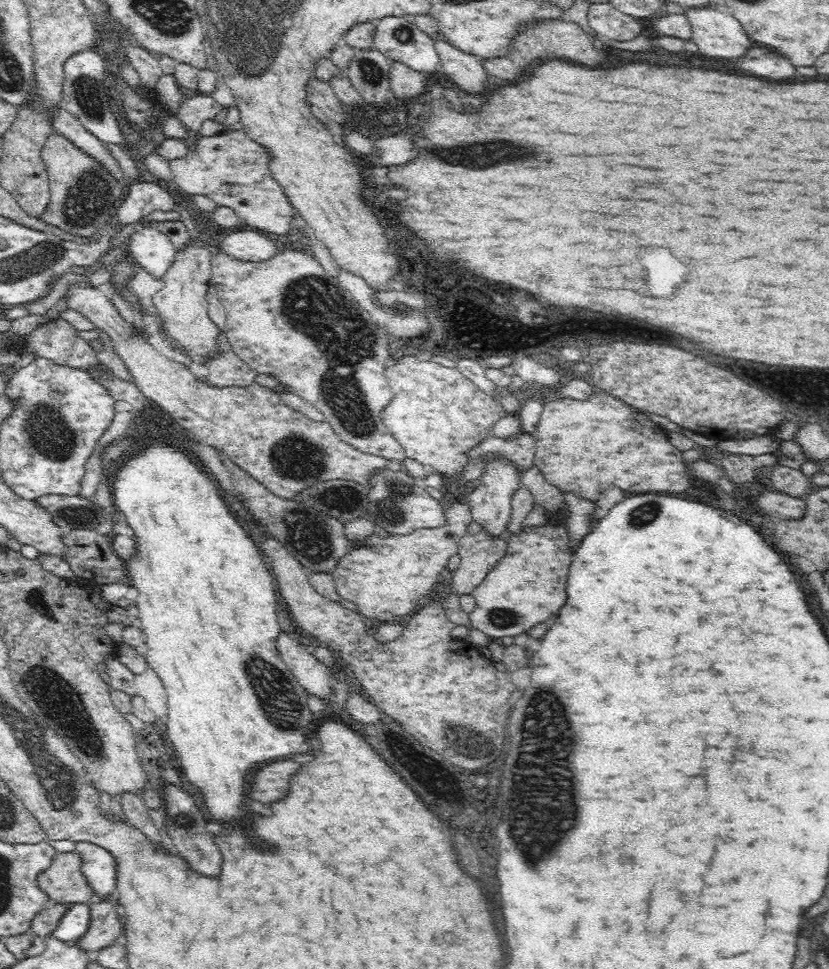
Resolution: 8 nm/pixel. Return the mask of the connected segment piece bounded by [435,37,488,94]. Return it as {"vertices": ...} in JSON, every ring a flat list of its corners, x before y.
{"vertices":[[439,37,435,49,442,64,441,70,449,80,458,84,458,88,474,94,480,94,486,88,488,73,476,55,462,52]]}

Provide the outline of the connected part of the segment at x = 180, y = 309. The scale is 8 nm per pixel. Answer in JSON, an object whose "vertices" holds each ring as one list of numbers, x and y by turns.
{"vertices":[[192,240,184,250,176,249,174,263,162,278,162,286,154,292,153,310,161,322,161,333,169,337,172,345,196,362,202,362,214,350,218,327,208,317,206,310,206,292,208,291,211,277,210,256,212,247,204,240]]}

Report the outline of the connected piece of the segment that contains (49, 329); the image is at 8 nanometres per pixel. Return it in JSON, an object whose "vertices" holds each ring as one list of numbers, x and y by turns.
{"vertices":[[65,318,50,319,24,336,25,351,35,358,47,358,56,364,85,368,98,364,95,350,76,334,77,328]]}

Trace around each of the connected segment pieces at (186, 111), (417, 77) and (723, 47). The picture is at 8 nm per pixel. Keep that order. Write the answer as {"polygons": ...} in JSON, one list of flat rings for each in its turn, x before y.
{"polygons":[[[197,95,182,99,175,116,188,132,196,134,201,130,205,120,214,121,222,111,224,111,223,106,220,106,210,95]],[[391,62,389,79,392,99,395,102,396,98,410,102,414,96,418,96,424,90,424,78,421,72,416,72,400,62]],[[718,6,691,8,686,16,692,25,691,38,698,50,710,58,740,58,756,44,746,36,736,18,716,10]]]}

